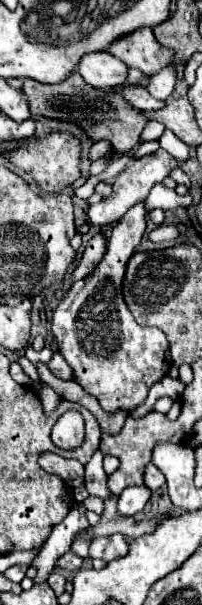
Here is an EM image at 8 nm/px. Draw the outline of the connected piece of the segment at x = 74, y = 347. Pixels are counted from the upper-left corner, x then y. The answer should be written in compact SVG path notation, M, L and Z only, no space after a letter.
M137 204L119 220L111 230L107 252L97 268L83 280L71 286L67 296L53 312L53 336L59 344L59 352L65 356L75 372L75 380L103 404L109 412L123 408L131 412L141 404L149 388L159 382L171 370L169 340L159 328L143 328L135 322L131 310L123 298L123 278L129 258L135 254L145 232L145 208Z

